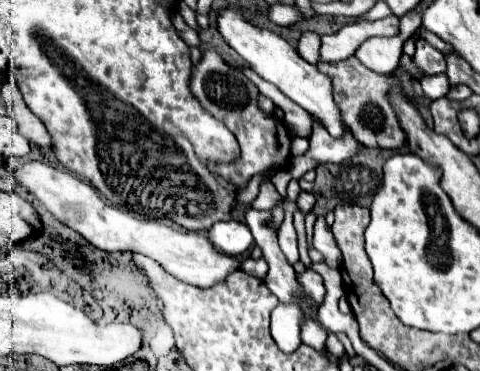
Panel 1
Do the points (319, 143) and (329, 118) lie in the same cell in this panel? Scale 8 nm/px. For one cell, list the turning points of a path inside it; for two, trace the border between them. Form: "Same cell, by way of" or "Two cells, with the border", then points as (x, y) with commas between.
Two cells, with the border (313, 120), (317, 120), (323, 126), (323, 129), (326, 129), (335, 139), (345, 139), (345, 137), (350, 134)

